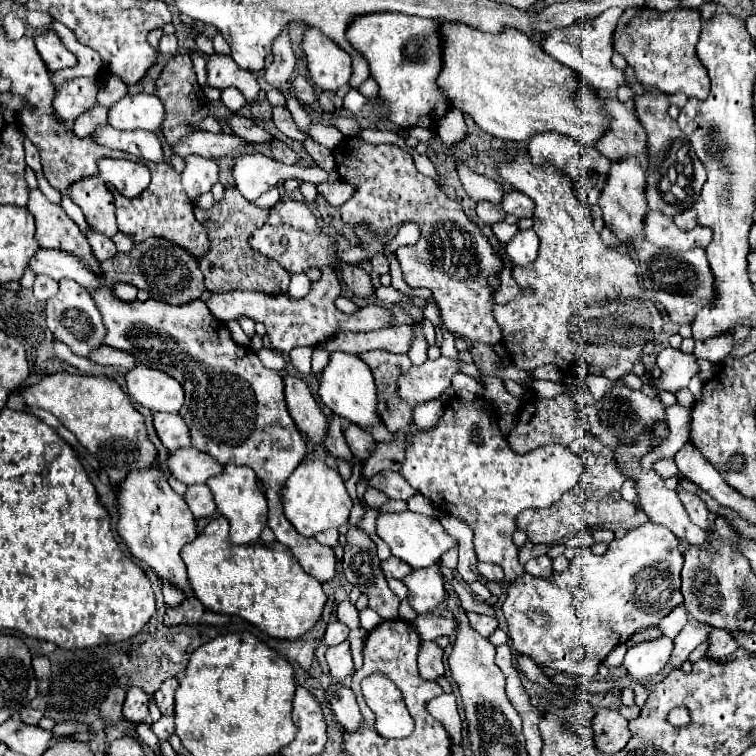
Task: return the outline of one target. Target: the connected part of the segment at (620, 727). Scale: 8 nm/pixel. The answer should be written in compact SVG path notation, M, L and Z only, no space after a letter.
M598 709L598 713L592 719L594 729L594 743L604 753L618 753L626 747L630 739L628 721L610 709Z

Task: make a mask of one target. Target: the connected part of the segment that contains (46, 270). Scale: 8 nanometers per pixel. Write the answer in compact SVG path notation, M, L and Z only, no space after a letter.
M38 249L38 253L30 257L28 267L32 269L34 275L48 275L56 281L70 277L88 291L98 287L98 279L94 279L94 275L90 275L90 271L86 271L86 267L82 267L82 263L74 259L74 255L66 255L64 251Z

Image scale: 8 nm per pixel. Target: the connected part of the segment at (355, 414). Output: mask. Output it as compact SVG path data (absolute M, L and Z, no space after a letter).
M332 353L330 355L330 363L328 367L322 371L320 375L320 399L322 403L338 417L344 417L348 421L352 421L354 425L370 431L370 427L382 423L376 411L376 403L378 403L378 395L376 395L376 383L372 377L370 367L354 353Z

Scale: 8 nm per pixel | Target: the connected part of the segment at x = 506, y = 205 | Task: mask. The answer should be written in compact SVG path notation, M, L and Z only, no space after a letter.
M520 191L504 193L504 197L500 201L500 207L506 213L512 213L516 217L532 217L532 213L534 213L534 201L526 195L522 195Z

